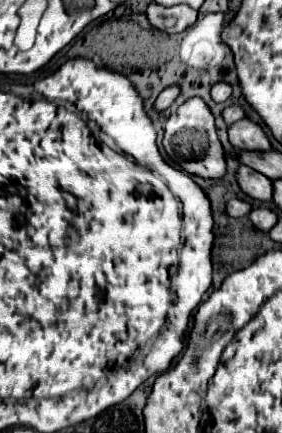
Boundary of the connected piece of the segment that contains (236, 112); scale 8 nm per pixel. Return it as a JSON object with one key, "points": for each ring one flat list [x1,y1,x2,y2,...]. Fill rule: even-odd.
{"points":[[239,104,227,106,227,108,223,110,223,118,225,118,225,122,227,122,227,124,233,124,233,122,237,122,237,120,243,120,243,118,245,118,245,110,243,110]]}

